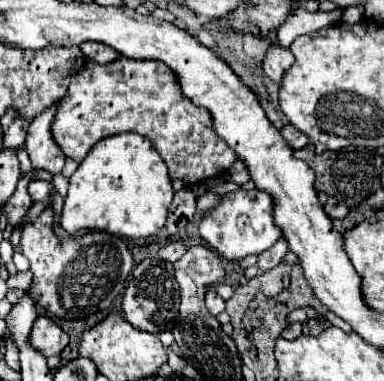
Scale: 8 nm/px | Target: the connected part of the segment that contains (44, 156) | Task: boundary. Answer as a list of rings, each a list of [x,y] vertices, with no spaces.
[[[51,105],[51,109],[45,109],[43,113],[39,113],[39,117],[31,121],[27,139],[25,139],[25,149],[29,153],[33,167],[45,169],[51,175],[61,173],[65,163],[65,155],[55,143],[51,133],[51,123],[55,119],[55,113],[57,113],[57,105]]]

